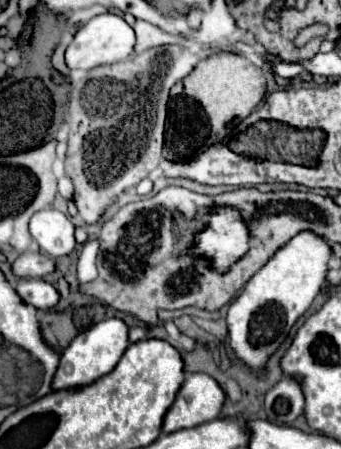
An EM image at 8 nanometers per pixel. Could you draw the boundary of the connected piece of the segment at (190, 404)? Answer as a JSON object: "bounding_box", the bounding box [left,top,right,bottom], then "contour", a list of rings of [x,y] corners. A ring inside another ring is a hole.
{"bounding_box":[163,373,225,433],"contour":[[[189,373],[181,385],[175,403],[165,415],[163,431],[173,433],[193,425],[201,425],[219,417],[225,403],[225,391],[207,373]]]}

